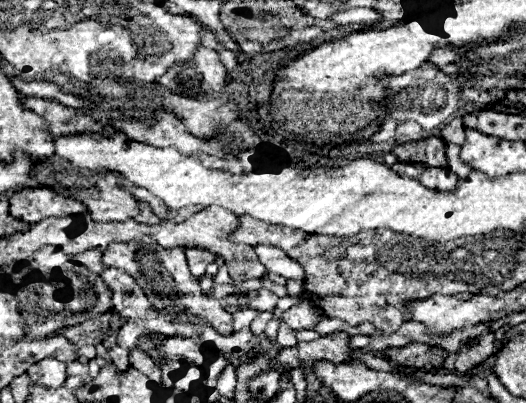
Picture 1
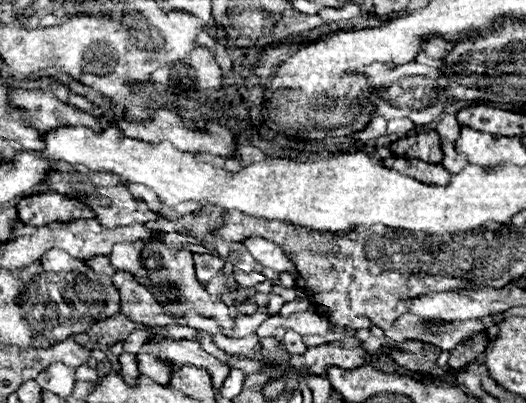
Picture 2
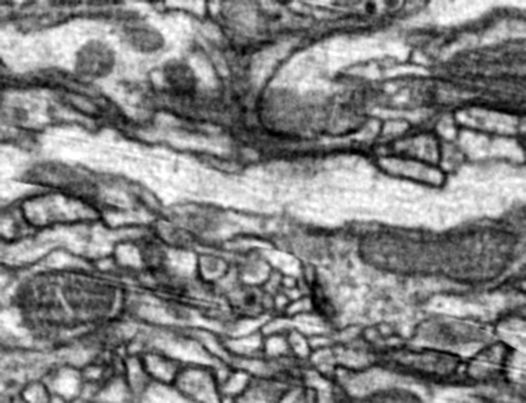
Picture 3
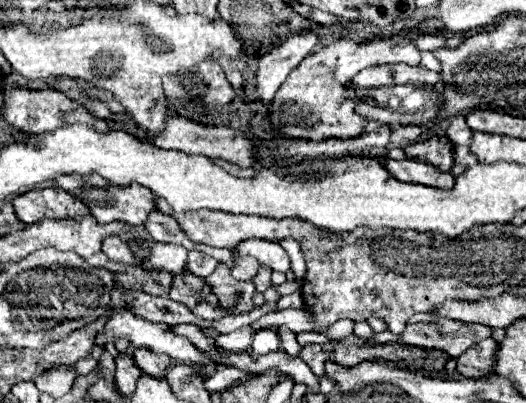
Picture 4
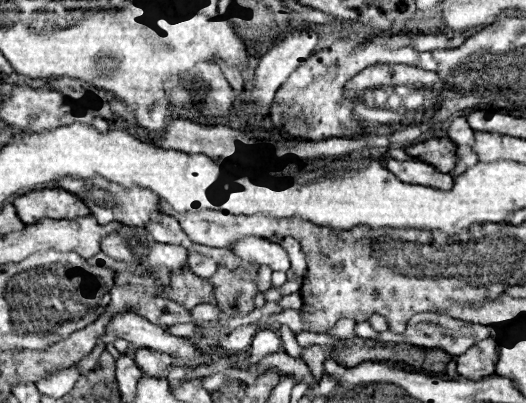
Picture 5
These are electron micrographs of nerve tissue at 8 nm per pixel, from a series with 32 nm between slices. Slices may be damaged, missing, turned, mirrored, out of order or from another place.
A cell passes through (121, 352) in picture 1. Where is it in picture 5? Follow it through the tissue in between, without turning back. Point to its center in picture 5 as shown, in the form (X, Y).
(129, 375)

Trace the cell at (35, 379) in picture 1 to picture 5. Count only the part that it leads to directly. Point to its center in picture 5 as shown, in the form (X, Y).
(58, 386)

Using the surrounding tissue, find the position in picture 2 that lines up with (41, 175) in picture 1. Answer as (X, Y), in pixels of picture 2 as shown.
(48, 179)

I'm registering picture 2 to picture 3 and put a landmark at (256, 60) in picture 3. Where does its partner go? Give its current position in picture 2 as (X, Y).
(260, 60)

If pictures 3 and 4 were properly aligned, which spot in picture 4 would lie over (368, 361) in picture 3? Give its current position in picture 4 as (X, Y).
(357, 357)

